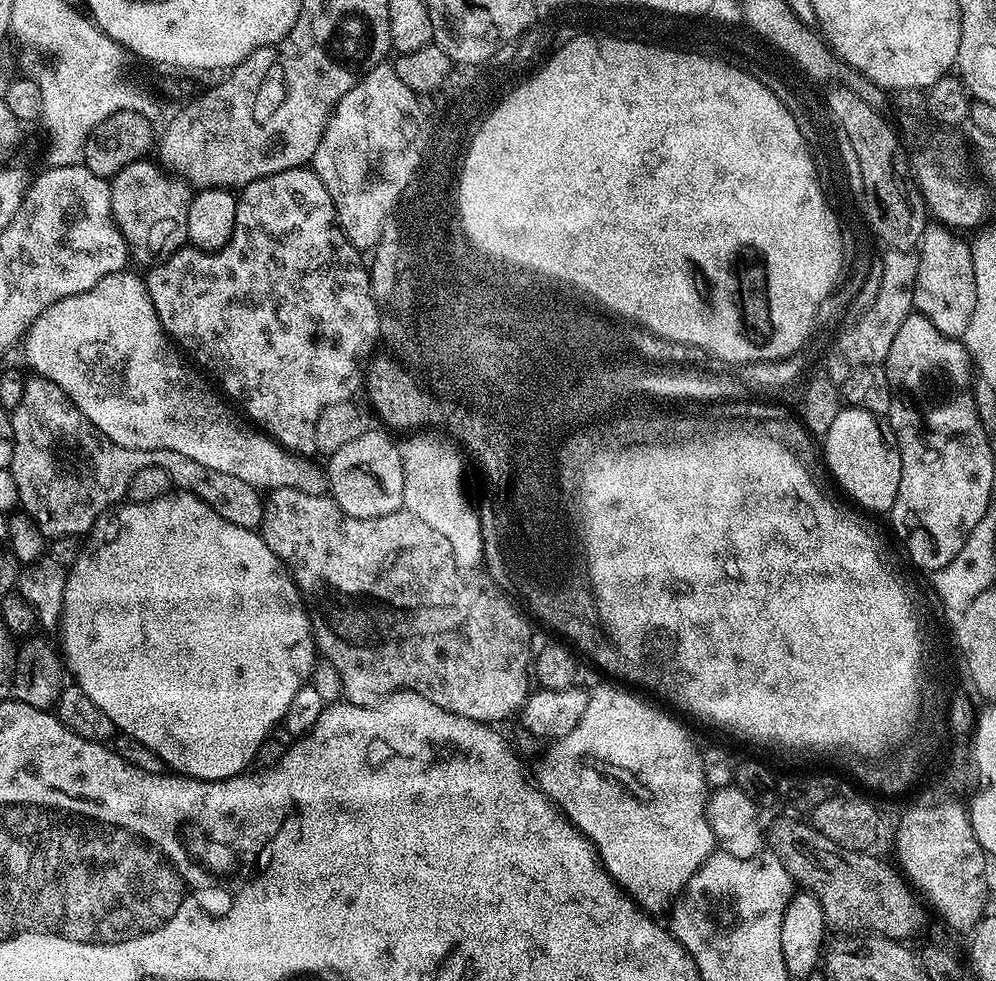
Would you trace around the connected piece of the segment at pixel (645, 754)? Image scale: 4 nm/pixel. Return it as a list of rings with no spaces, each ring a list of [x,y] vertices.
[[[596,688],[591,689],[586,714],[582,714],[578,726],[574,726],[570,734],[555,741],[551,748],[552,753],[549,754],[548,761],[542,768],[540,780],[538,779],[540,791],[560,809],[562,815],[576,828],[577,832],[592,844],[604,871],[644,912],[657,914],[656,912],[662,911],[663,908],[664,911],[671,909],[683,893],[684,887],[690,882],[690,878],[694,878],[694,874],[707,862],[717,847],[714,834],[708,825],[710,789],[704,777],[704,757],[701,749],[699,747],[696,749],[691,734],[674,717],[667,716],[662,709],[647,704],[642,697],[635,696],[632,692],[623,692],[620,688]]]

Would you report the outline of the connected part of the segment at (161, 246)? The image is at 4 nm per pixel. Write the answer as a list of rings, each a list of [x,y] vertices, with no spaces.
[[[141,158],[118,170],[110,180],[112,189],[112,216],[127,241],[131,255],[151,266],[188,244],[186,214],[192,201],[188,180],[173,174],[159,163]]]

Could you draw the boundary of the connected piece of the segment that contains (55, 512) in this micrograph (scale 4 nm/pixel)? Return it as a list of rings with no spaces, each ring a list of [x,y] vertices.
[[[39,378],[29,379],[22,402],[10,415],[14,426],[14,458],[11,470],[14,482],[18,482],[19,507],[30,518],[34,518],[37,526],[44,531],[45,537],[80,538],[91,533],[96,519],[117,507],[127,497],[130,478],[134,478],[138,470],[146,470],[146,466],[158,466],[158,470],[166,470],[179,491],[202,498],[202,502],[222,514],[226,522],[234,522],[234,526],[253,530],[263,525],[266,500],[261,489],[250,486],[250,482],[242,482],[242,478],[234,478],[234,474],[214,470],[211,466],[202,466],[202,462],[194,462],[194,458],[186,458],[186,454],[178,454],[174,450],[138,450],[118,446],[110,438],[103,436],[88,421],[86,414],[78,410],[78,406],[74,406],[72,399],[58,386],[54,386],[54,382]]]

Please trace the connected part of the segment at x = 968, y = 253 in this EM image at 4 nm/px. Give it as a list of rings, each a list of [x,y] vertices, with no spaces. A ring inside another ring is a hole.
[[[929,223],[925,228],[918,245],[918,274],[916,285],[912,291],[912,307],[919,315],[928,319],[930,326],[947,336],[962,338],[970,326],[970,314],[974,314],[976,301],[976,283],[974,282],[974,262],[972,261],[972,248],[958,240],[953,231],[941,226],[939,223]]]

